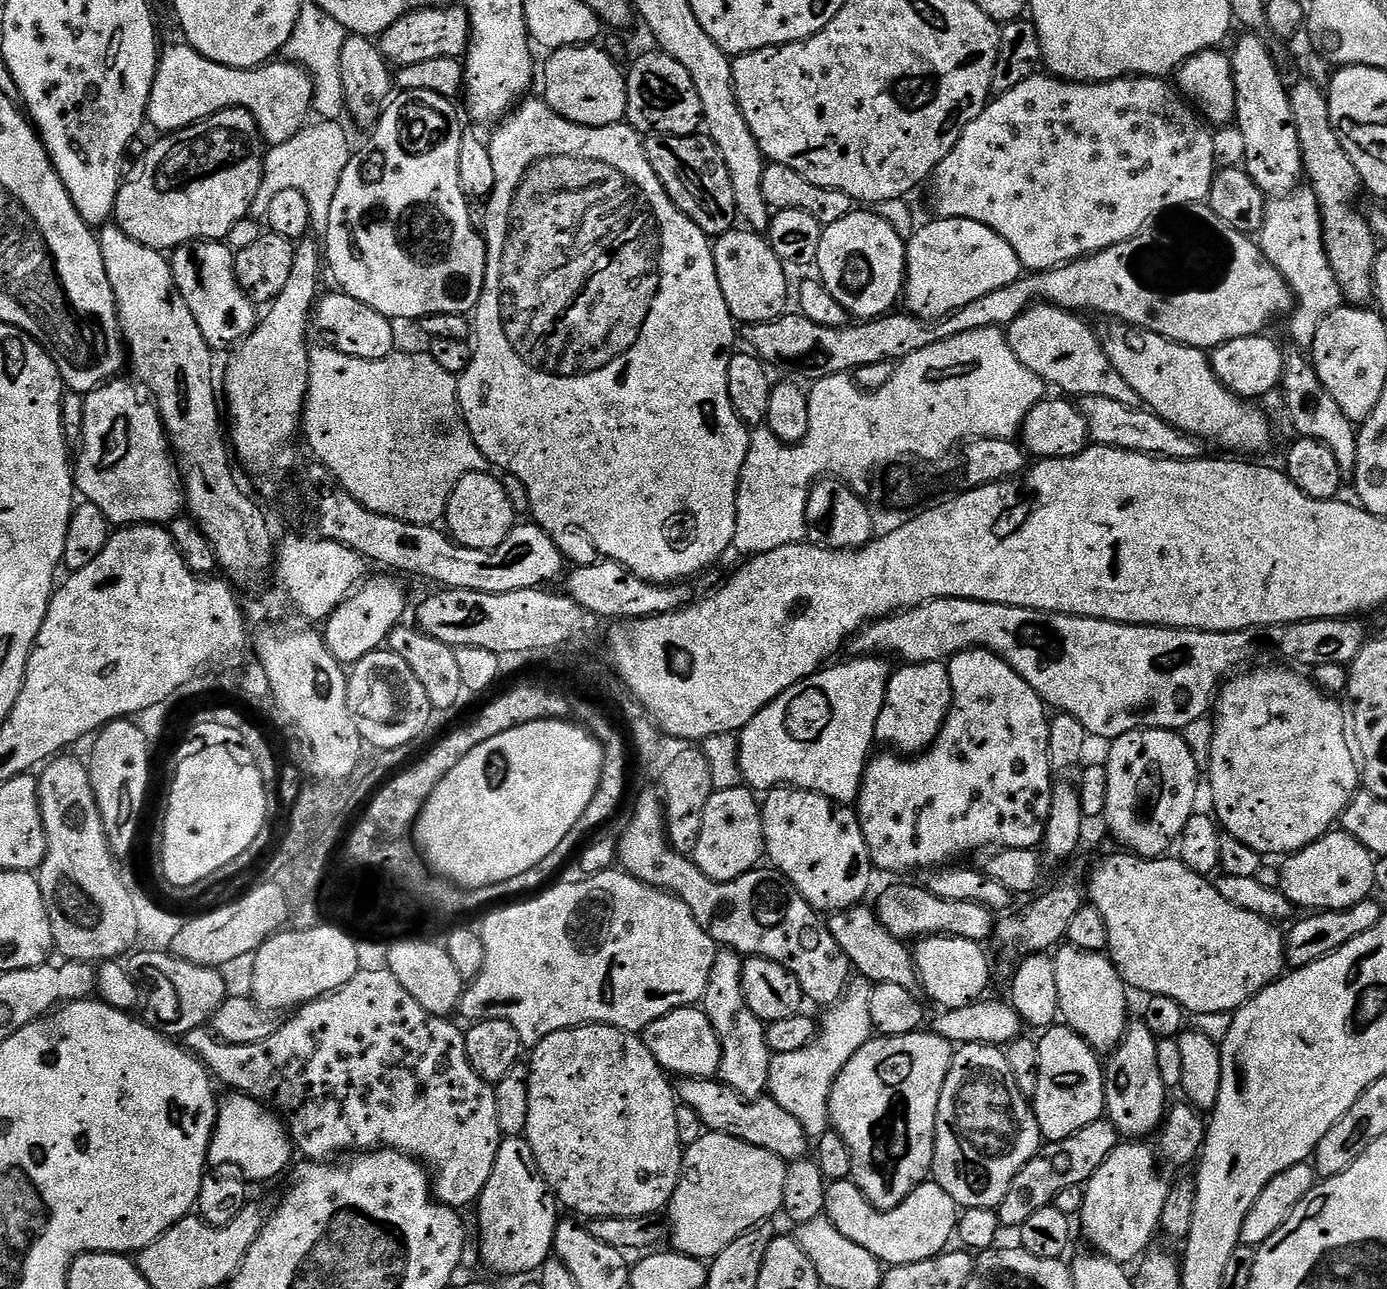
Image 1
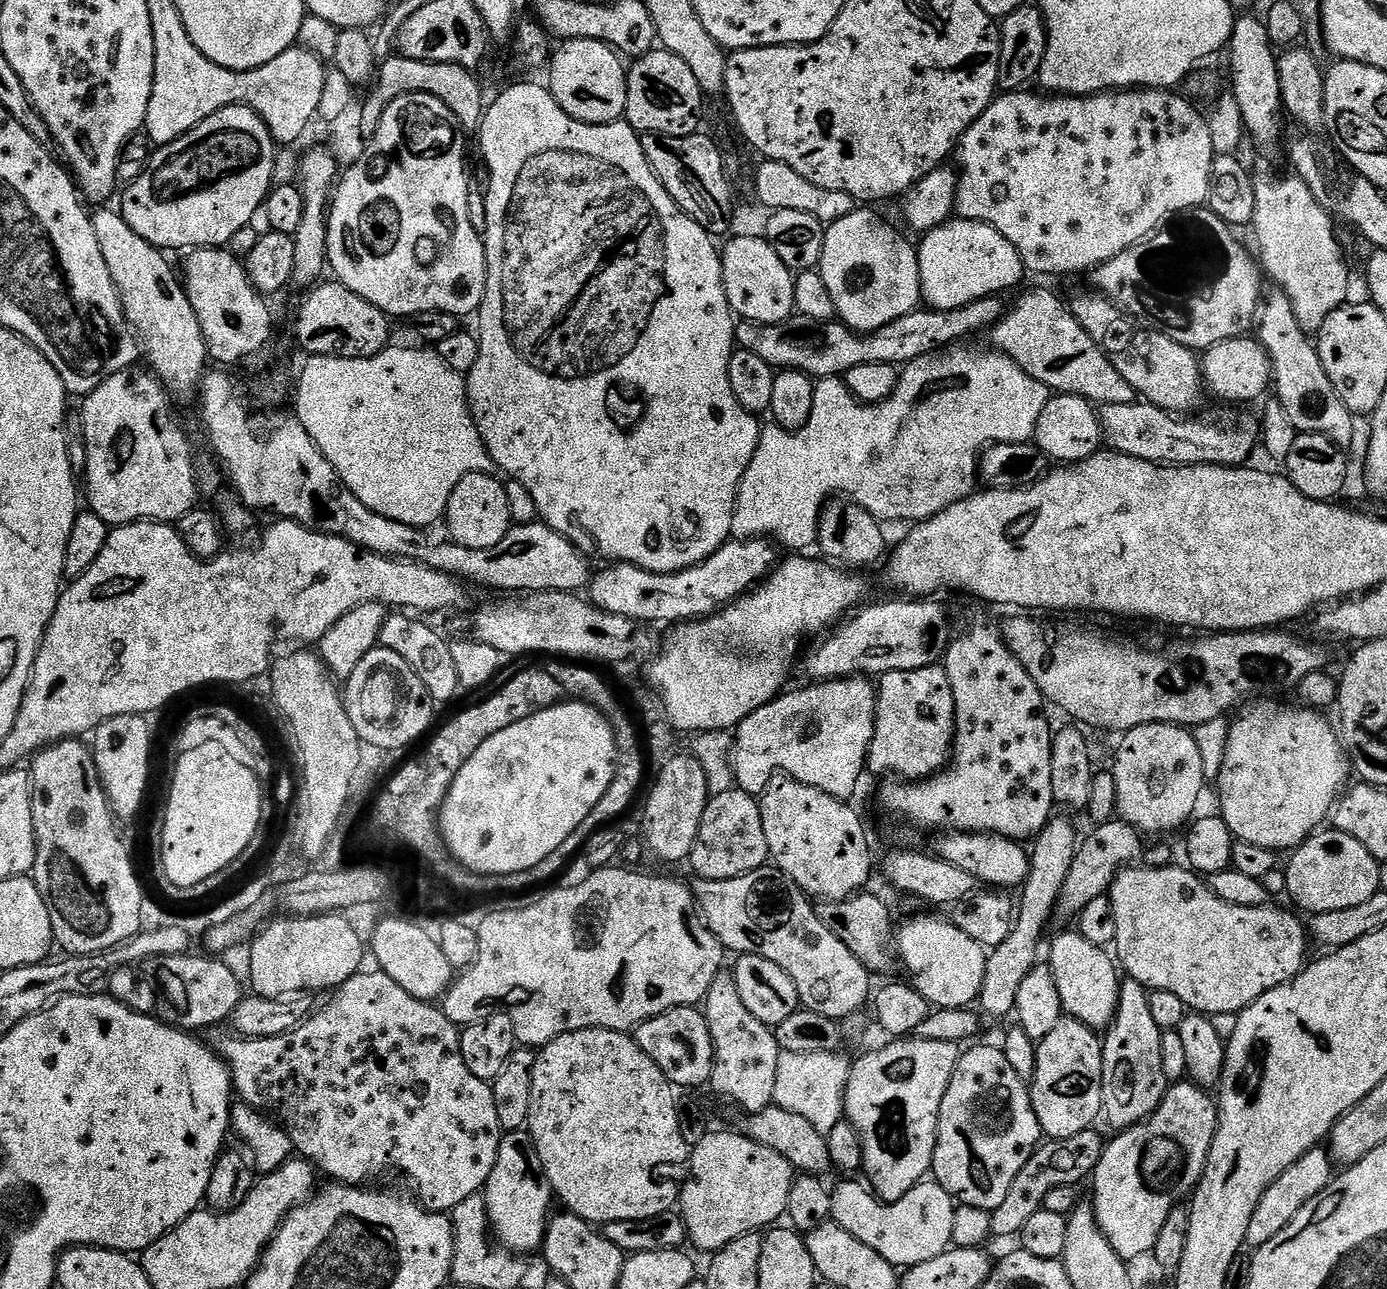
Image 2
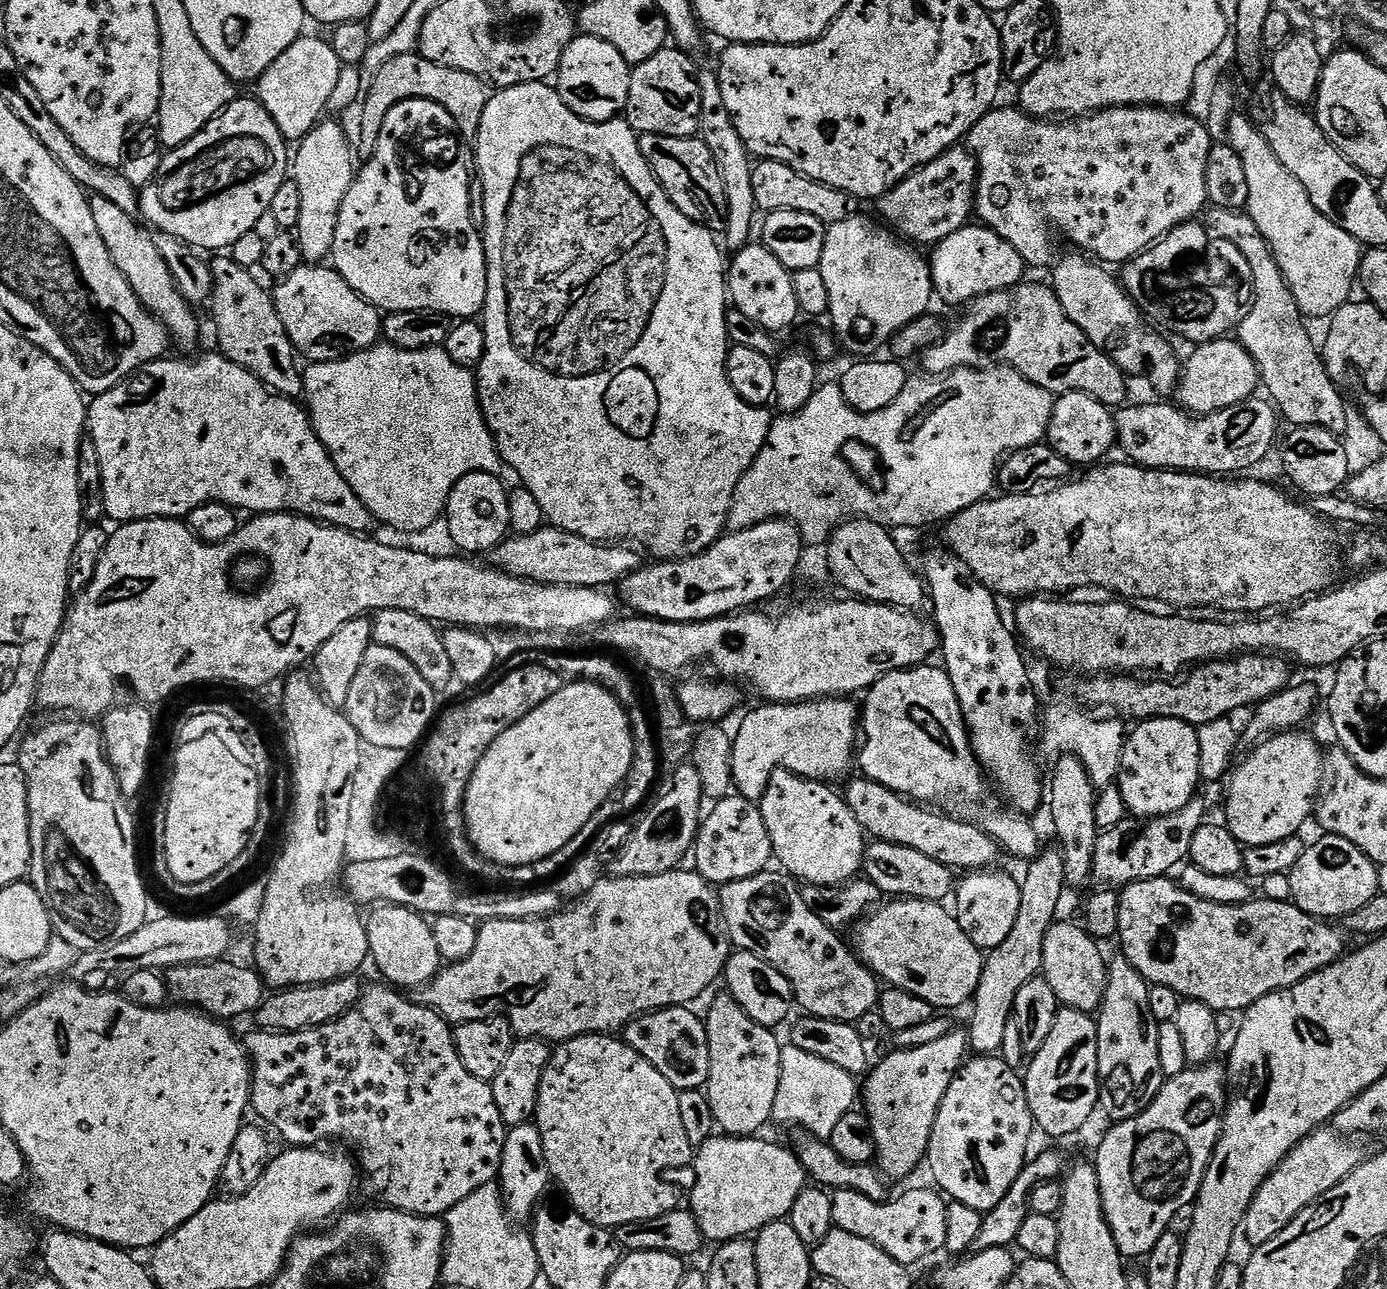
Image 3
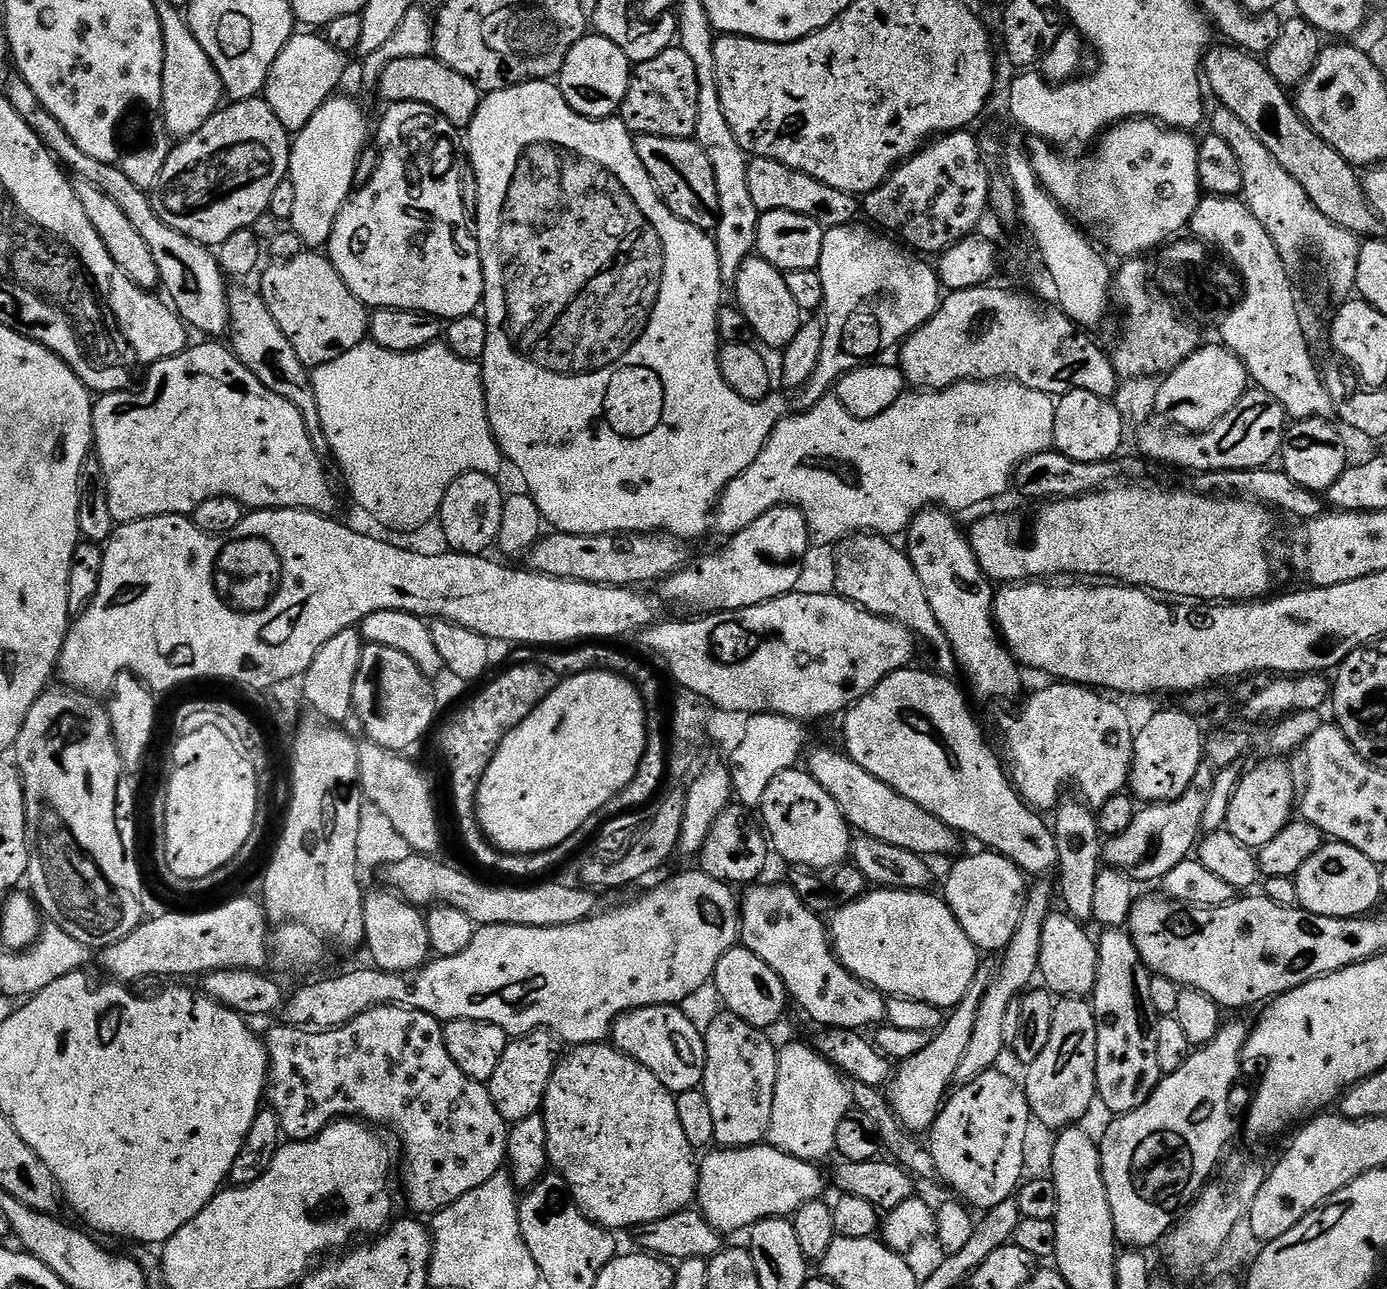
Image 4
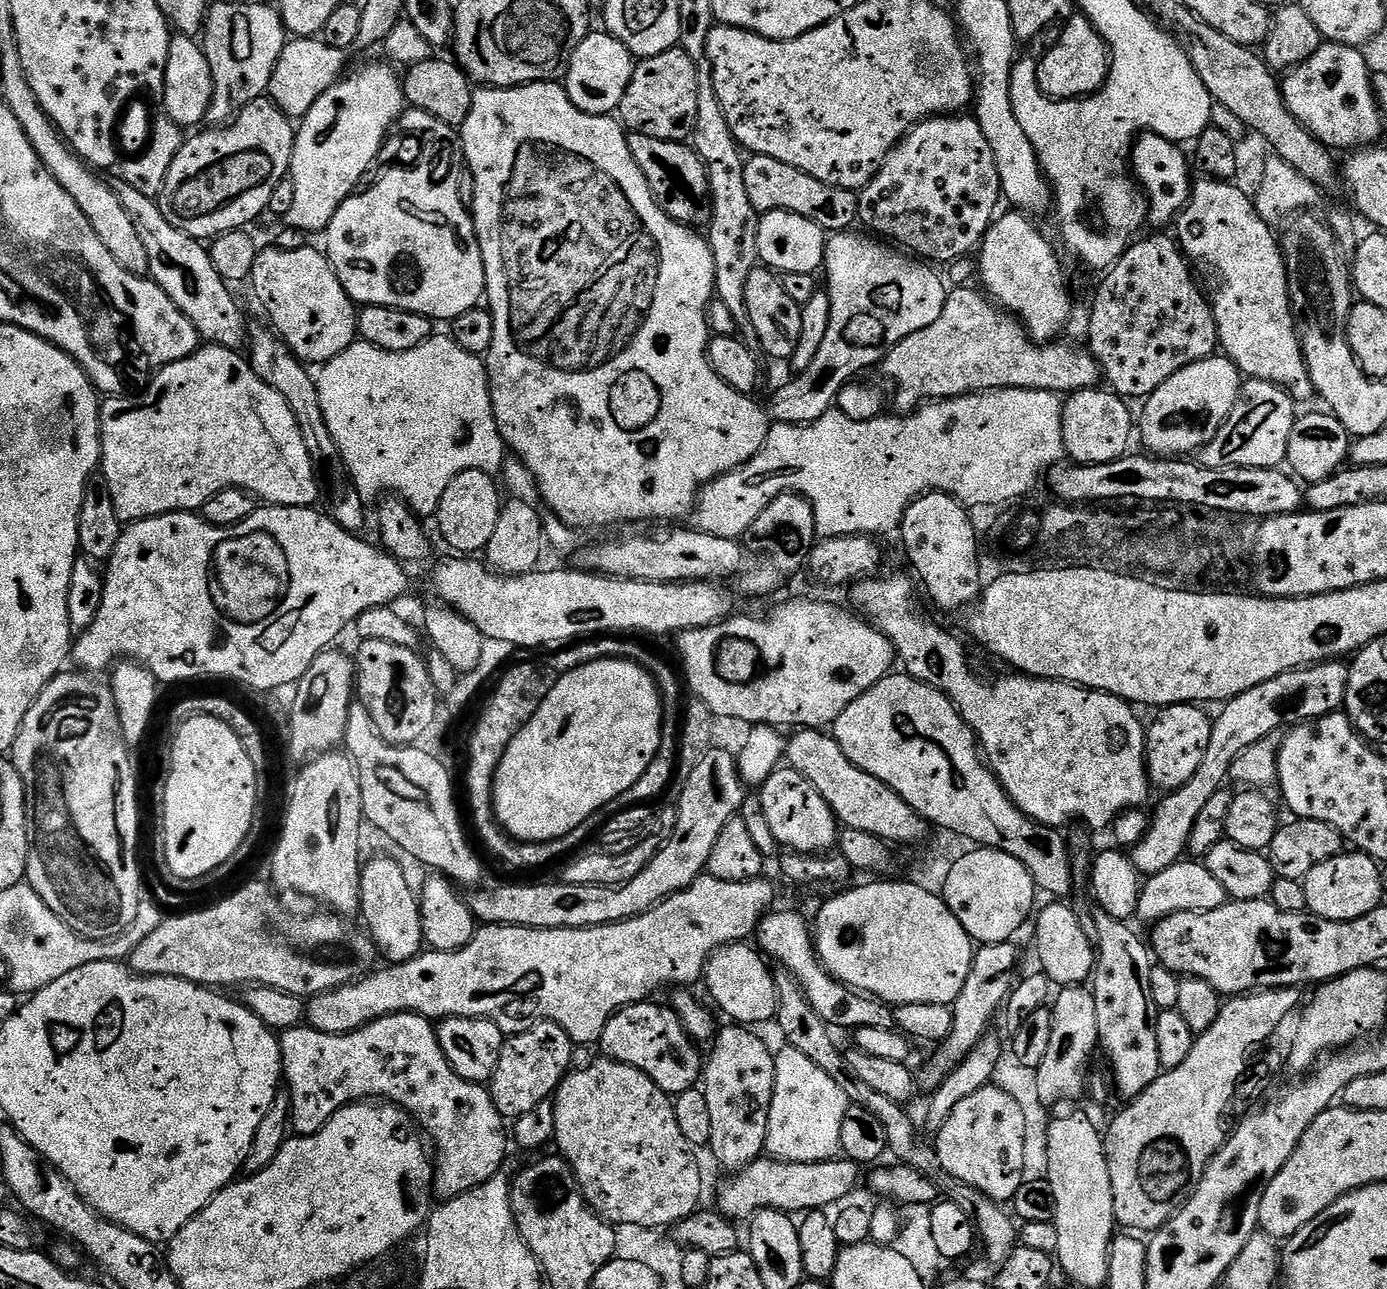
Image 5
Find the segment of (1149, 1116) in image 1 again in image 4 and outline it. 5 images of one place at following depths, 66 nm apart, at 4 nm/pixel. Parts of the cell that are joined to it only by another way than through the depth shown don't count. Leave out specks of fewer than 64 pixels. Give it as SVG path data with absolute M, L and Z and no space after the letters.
M1110 928L1099 934L1098 978L1090 997L1098 1026L1096 1095L1112 1114L1123 1114L1138 1110L1162 1079L1158 1066L1158 1017L1150 998L1153 973L1142 962L1127 931Z

